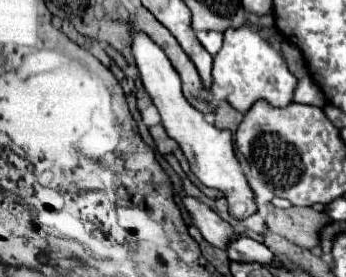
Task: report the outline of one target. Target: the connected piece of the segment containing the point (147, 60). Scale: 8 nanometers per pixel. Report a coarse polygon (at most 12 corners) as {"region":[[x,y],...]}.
{"region":[[159,45],[133,55],[167,135],[195,177],[223,191],[235,219],[259,207],[231,133],[187,103]]}

